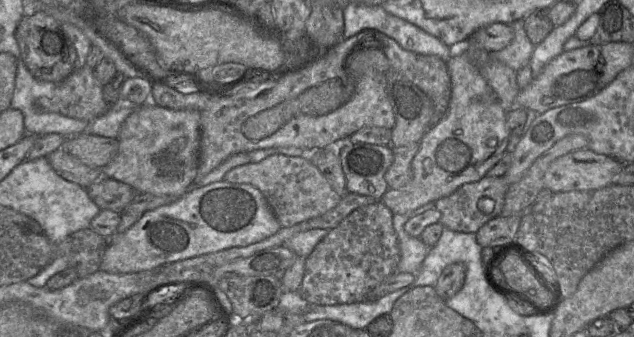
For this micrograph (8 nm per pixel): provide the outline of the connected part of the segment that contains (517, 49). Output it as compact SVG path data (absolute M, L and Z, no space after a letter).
M522 20L510 24L514 37L510 44L502 50L489 52L490 56L499 62L517 71L529 64L534 49L534 44L528 38L522 24Z

